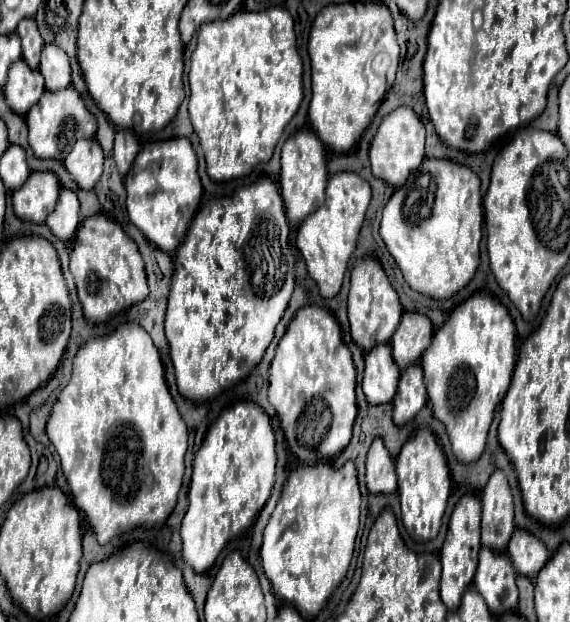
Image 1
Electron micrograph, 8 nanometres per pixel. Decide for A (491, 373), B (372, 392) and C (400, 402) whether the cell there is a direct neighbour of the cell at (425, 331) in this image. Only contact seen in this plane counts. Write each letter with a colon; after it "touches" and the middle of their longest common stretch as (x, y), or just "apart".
A: touches (428, 346)
B: touches (393, 357)
C: touches (409, 365)

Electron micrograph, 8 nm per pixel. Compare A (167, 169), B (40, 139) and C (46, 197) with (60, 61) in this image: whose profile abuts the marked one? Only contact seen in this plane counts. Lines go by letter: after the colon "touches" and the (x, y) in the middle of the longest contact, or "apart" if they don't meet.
A: apart
B: touches (57, 90)
C: apart

